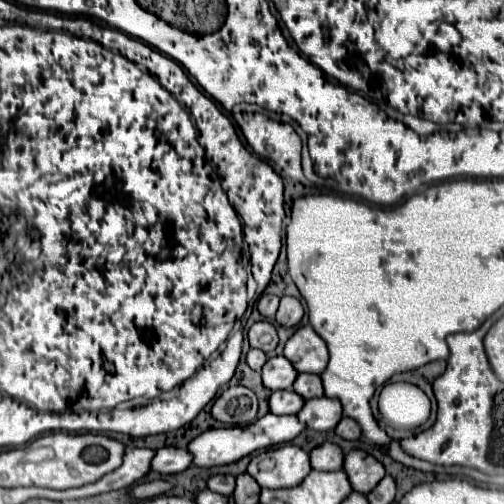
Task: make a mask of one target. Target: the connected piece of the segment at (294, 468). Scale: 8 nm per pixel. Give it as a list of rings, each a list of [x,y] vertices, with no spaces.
[[[291,443],[259,453],[247,467],[247,473],[267,489],[295,487],[307,477],[309,471],[309,455]]]

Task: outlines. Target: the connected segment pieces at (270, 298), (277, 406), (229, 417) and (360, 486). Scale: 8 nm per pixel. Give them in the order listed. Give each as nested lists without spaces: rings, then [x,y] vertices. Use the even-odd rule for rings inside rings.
[[[261,295],[259,303],[257,303],[259,313],[261,313],[265,319],[269,319],[269,321],[275,317],[277,307],[279,307],[279,297],[275,297],[275,295]]]
[[[273,391],[269,397],[269,411],[275,415],[297,415],[303,403],[305,401],[295,391]]]
[[[235,385],[219,395],[211,407],[211,415],[227,425],[247,425],[255,421],[257,397],[251,389]]]
[[[353,449],[347,457],[345,457],[345,465],[343,465],[347,479],[353,487],[353,491],[367,495],[369,491],[375,489],[375,485],[385,477],[385,469],[383,465],[369,453],[361,451],[361,449]]]

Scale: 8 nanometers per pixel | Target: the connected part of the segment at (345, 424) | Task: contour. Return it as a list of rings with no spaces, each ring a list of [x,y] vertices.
[[[343,417],[343,419],[339,421],[339,425],[335,427],[335,433],[337,433],[341,439],[349,439],[349,441],[357,441],[357,439],[361,437],[359,425],[357,425],[353,419],[349,419],[349,417]]]

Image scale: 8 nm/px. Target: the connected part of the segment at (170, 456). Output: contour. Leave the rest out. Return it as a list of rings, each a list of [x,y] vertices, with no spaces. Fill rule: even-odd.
[[[163,447],[155,451],[155,461],[151,463],[151,471],[161,475],[171,475],[185,471],[189,465],[191,465],[191,455],[185,453],[185,449]]]

